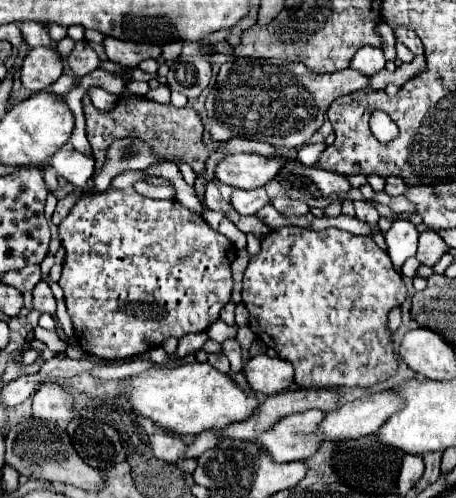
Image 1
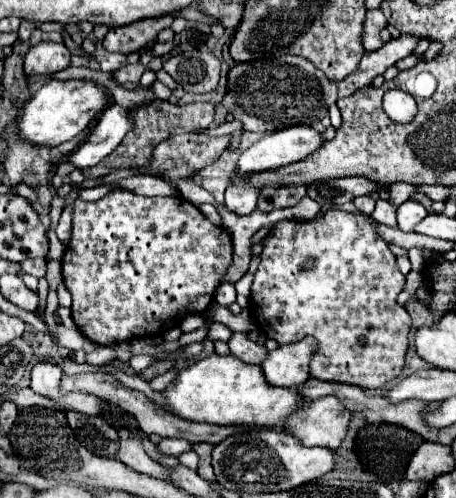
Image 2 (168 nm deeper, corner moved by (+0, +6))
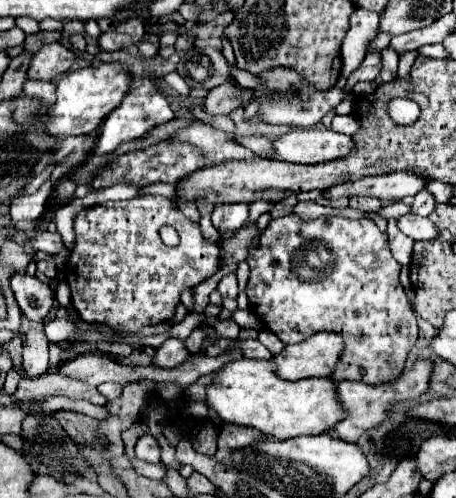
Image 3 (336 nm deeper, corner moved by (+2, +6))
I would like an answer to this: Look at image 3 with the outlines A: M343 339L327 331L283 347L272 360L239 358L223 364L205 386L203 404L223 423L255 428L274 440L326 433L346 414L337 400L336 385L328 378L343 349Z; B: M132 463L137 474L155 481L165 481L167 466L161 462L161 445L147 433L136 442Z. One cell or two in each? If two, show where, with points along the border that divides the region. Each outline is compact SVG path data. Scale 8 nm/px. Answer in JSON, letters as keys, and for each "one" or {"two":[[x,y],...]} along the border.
{"A":{"two":[[272,360],[275,365],[274,371],[283,379],[294,381],[307,377],[327,377]]},"B":{"two":[[134,456],[149,462],[160,462]]}}

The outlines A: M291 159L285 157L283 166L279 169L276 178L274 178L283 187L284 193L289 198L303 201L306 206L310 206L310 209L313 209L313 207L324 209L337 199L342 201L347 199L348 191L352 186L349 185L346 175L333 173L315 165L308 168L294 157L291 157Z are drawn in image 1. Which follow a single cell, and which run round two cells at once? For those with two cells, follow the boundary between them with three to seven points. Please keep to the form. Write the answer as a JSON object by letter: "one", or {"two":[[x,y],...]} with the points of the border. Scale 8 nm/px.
{"A":"one"}

